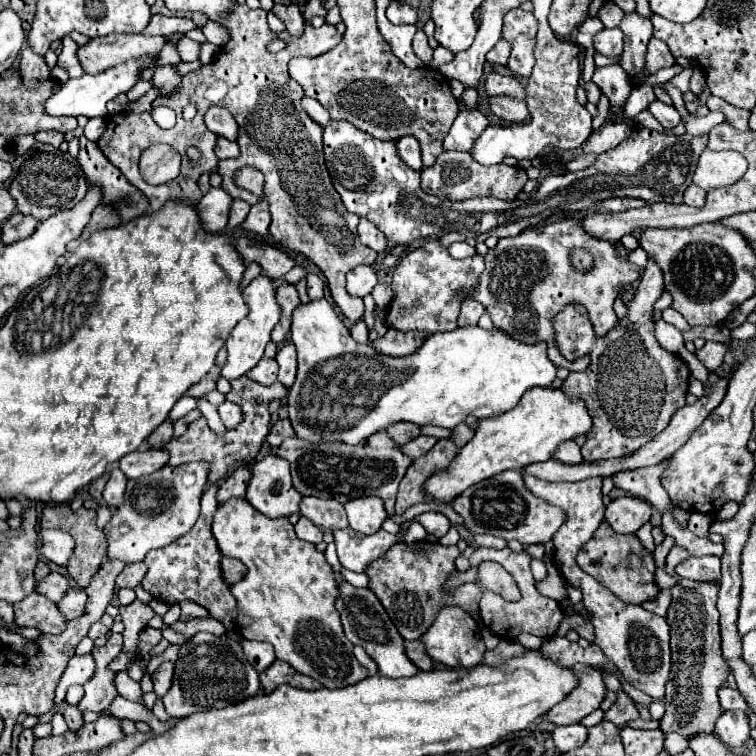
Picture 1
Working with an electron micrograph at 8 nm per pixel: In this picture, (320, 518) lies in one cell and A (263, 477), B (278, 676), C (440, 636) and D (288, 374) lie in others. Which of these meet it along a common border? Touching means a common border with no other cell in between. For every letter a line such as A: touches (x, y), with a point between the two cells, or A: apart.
A: touches (299, 505)
B: apart
C: apart
D: apart

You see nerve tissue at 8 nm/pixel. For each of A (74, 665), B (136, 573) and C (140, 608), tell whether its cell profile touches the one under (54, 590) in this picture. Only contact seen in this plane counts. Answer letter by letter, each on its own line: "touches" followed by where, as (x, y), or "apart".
A: apart
B: apart
C: apart

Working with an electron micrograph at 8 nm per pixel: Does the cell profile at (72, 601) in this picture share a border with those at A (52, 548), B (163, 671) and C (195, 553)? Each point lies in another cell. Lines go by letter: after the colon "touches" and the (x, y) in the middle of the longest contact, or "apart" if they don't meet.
A: apart
B: apart
C: apart

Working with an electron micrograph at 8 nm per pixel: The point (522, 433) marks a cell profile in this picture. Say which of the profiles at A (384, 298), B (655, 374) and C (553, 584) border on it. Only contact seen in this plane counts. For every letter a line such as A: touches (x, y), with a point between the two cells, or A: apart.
A: apart
B: touches (586, 407)
C: apart

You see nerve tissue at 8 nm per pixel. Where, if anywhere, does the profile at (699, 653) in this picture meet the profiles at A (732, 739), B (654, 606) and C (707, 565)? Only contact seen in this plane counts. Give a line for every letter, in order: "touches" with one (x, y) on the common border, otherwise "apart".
A: touches (716, 720)
B: touches (670, 603)
C: touches (699, 580)

